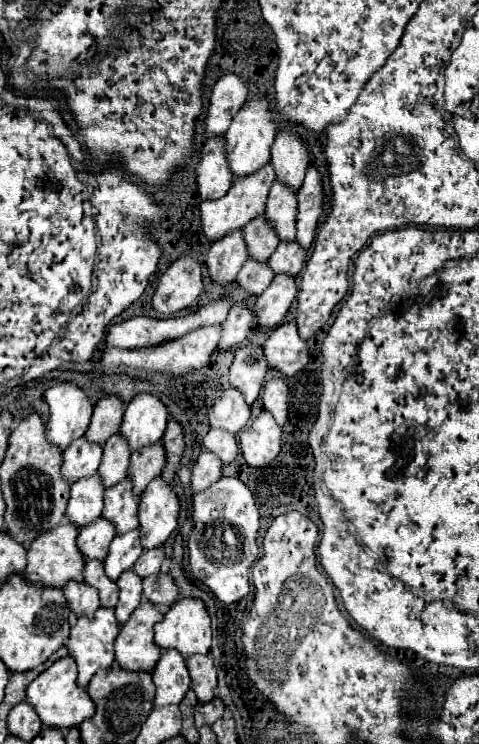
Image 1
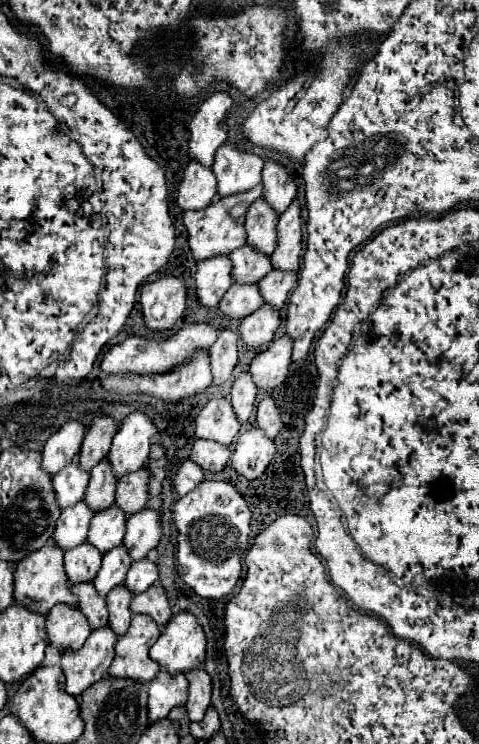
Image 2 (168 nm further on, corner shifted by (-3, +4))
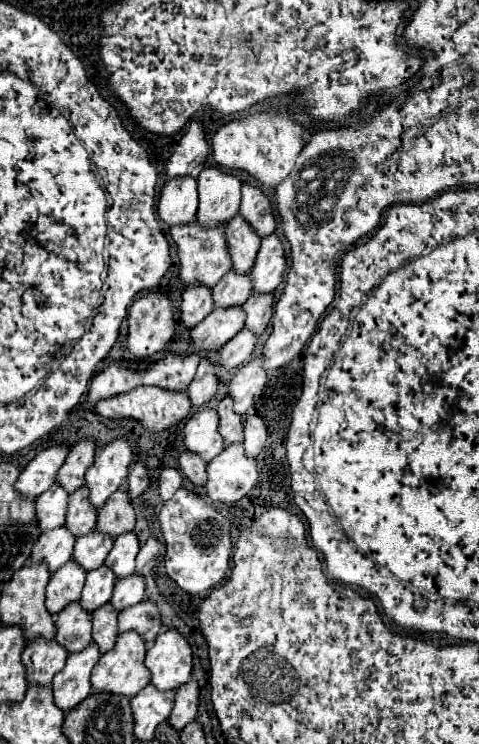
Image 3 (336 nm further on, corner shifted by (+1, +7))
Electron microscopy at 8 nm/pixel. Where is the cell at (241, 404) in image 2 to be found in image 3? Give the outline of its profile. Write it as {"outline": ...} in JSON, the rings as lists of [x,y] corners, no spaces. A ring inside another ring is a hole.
{"outline":[[[225,395],[225,399],[217,407],[217,413],[219,413],[219,433],[223,435],[227,445],[243,441],[243,421],[231,409],[231,405],[233,405],[231,395]]]}

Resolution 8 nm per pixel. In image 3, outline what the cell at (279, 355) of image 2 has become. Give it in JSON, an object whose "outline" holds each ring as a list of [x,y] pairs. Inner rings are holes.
{"outline":[[[259,355],[251,363],[241,365],[229,383],[229,393],[235,399],[233,407],[235,413],[243,417],[245,411],[259,401],[265,387],[267,387],[267,371],[263,367],[263,357]]]}

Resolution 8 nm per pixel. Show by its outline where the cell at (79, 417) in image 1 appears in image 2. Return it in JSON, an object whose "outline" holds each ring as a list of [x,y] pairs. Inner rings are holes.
{"outline":[[[73,420],[63,424],[61,430],[57,430],[55,434],[51,434],[51,438],[45,442],[45,448],[41,452],[43,470],[51,476],[59,474],[79,452],[83,436],[85,436],[83,424]]]}

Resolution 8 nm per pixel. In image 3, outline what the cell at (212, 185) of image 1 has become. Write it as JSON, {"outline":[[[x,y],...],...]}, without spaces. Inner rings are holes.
{"outline":[[[173,177],[165,183],[159,195],[159,217],[169,227],[195,219],[195,205],[199,205],[199,193],[195,189],[195,177]]]}

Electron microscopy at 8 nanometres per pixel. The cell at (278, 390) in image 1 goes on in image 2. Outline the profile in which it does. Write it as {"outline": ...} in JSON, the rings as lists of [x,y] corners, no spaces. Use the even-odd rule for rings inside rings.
{"outline":[[[265,396],[259,406],[257,406],[257,416],[255,416],[255,422],[257,422],[257,428],[261,428],[265,432],[267,438],[275,438],[281,430],[281,418],[279,418],[279,410],[275,406],[275,402]]]}

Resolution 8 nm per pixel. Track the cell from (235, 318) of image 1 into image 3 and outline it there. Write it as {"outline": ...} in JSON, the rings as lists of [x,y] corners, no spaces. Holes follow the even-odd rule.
{"outline":[[[209,357],[201,359],[195,379],[187,387],[193,407],[201,407],[203,403],[207,403],[217,393],[217,387],[219,387],[219,377],[215,373],[215,363]]]}

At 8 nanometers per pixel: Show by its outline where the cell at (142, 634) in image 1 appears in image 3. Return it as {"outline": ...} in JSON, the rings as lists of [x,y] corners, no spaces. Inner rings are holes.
{"outline":[[[121,633],[117,637],[115,647],[103,653],[99,659],[99,665],[93,669],[93,675],[91,675],[93,691],[109,691],[109,693],[125,695],[125,697],[137,695],[151,679],[151,675],[147,673],[147,667],[143,665],[145,651],[147,651],[147,645],[143,639],[139,639],[137,633]]]}

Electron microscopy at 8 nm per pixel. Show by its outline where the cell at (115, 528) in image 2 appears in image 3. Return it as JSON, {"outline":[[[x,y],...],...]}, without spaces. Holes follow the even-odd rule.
{"outline":[[[91,531],[75,541],[73,557],[83,569],[91,571],[91,569],[97,569],[99,565],[103,565],[111,547],[113,547],[113,539],[107,537],[107,533]]]}

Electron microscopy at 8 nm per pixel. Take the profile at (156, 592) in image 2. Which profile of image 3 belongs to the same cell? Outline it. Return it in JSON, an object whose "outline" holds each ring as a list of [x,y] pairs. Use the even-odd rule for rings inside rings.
{"outline":[[[149,599],[119,613],[119,633],[135,629],[147,643],[153,643],[153,639],[161,633],[161,627],[163,623],[159,619],[159,609]]]}

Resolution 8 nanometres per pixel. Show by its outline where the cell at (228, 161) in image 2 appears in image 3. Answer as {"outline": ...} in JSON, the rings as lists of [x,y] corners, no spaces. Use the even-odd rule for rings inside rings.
{"outline":[[[209,165],[199,175],[199,209],[197,221],[205,227],[227,223],[239,213],[241,179],[223,169],[221,165]]]}

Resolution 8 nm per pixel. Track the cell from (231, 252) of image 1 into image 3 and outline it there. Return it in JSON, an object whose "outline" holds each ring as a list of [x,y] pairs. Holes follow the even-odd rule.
{"outline":[[[191,285],[191,289],[183,291],[183,303],[181,303],[181,321],[193,329],[199,321],[203,321],[213,309],[213,297],[211,289],[205,285]]]}

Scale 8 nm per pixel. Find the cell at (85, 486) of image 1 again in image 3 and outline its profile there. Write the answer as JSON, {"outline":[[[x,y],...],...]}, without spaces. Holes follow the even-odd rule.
{"outline":[[[61,525],[59,529],[49,529],[35,543],[29,563],[43,561],[43,563],[47,563],[49,571],[55,571],[71,559],[73,543],[75,543],[75,535],[69,533],[69,529],[65,525]]]}

